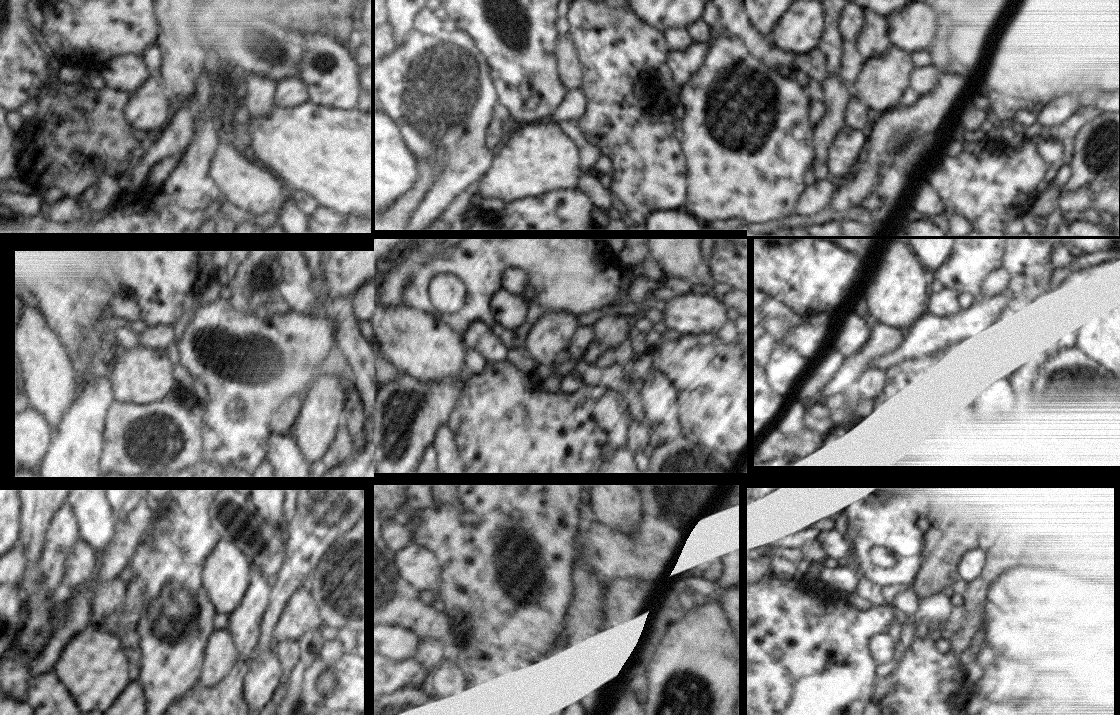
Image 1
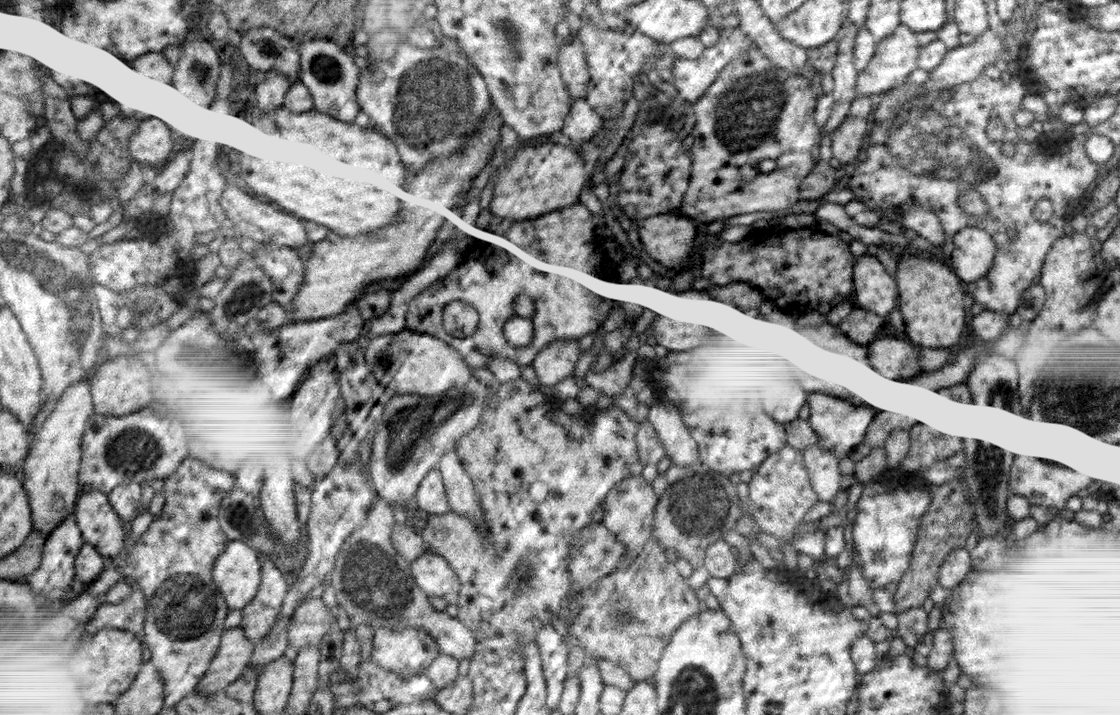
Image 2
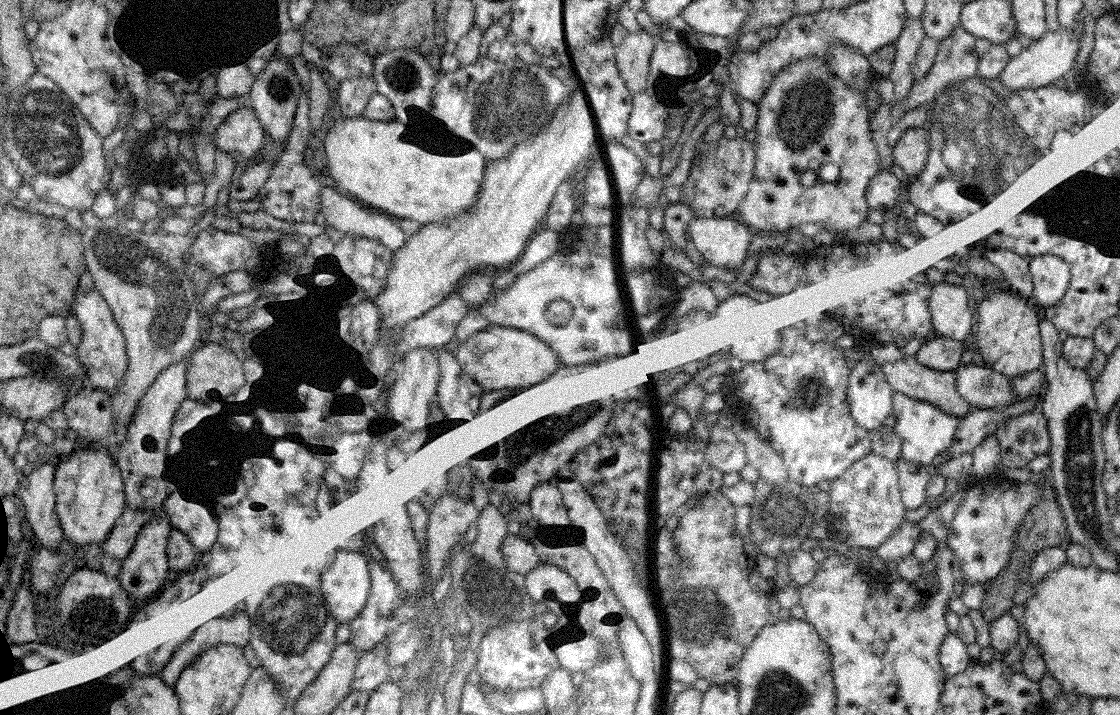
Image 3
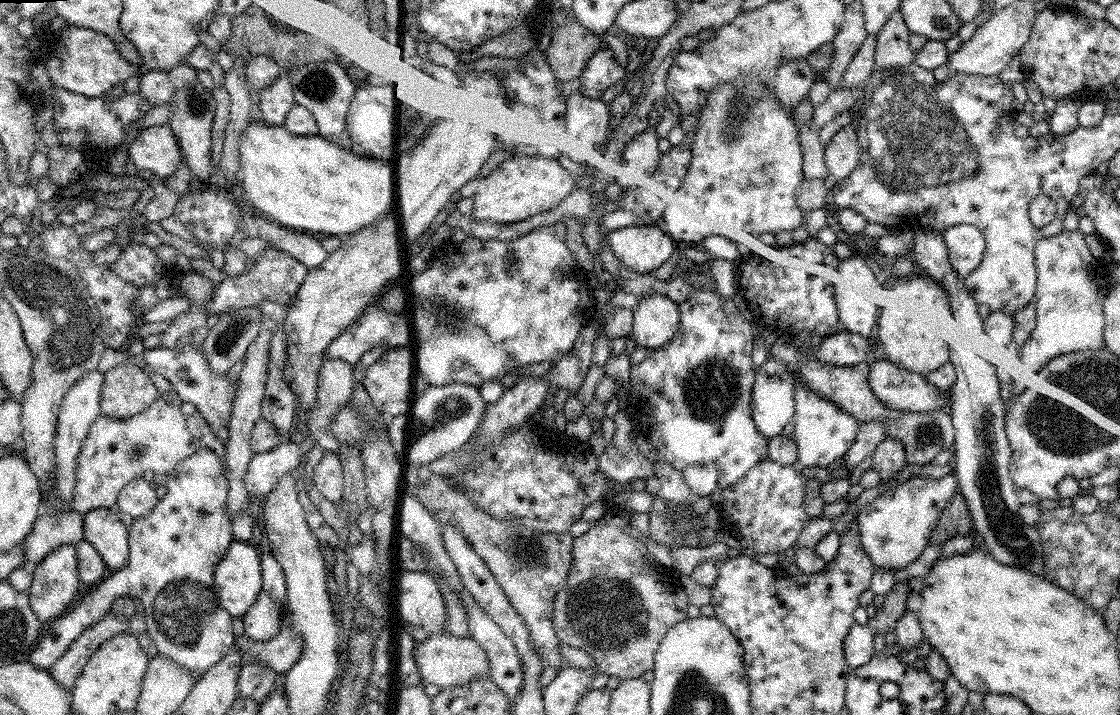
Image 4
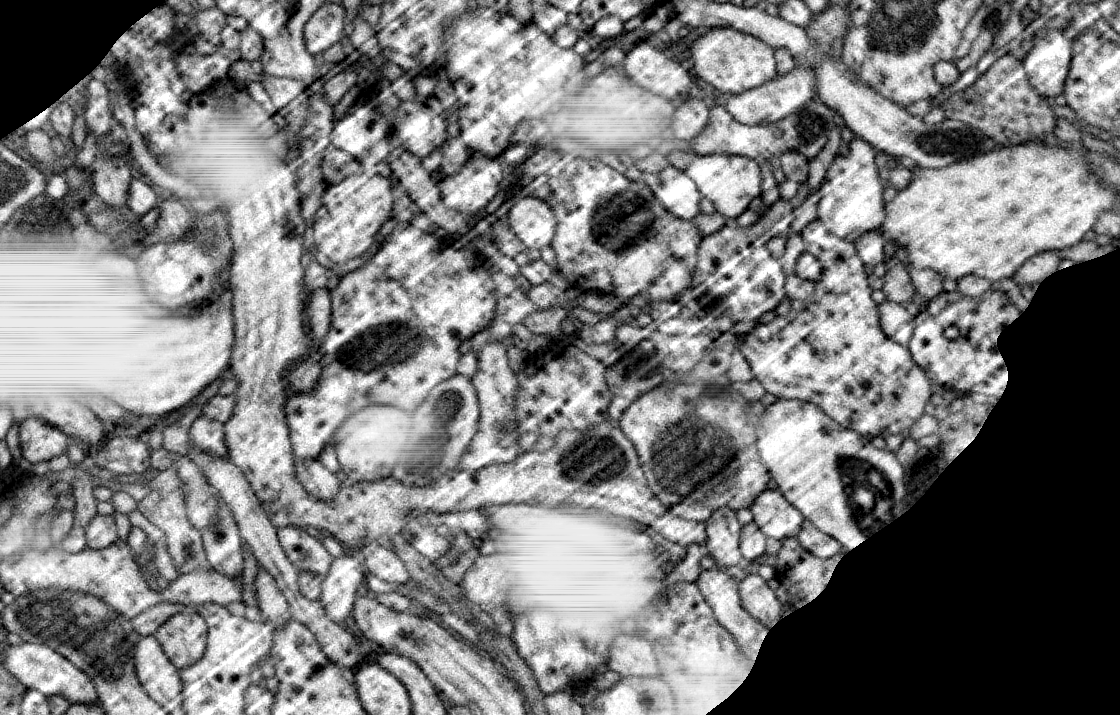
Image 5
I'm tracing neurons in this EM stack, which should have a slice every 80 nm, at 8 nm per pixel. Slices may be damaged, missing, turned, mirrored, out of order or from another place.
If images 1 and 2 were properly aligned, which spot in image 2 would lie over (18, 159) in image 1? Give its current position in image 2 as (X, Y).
(22, 188)

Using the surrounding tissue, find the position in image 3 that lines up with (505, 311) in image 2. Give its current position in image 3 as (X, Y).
(607, 302)

